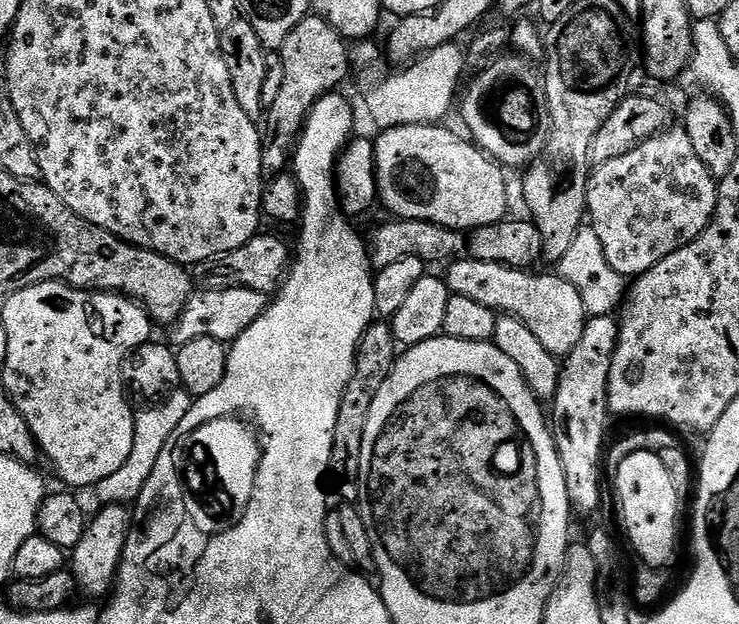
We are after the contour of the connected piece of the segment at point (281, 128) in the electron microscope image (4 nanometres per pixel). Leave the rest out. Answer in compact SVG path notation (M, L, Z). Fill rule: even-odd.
M309 14L286 34L286 42L278 49L282 62L282 86L274 106L266 109L268 121L262 124L260 167L265 173L280 174L289 167L290 157L300 139L300 130L310 110L324 96L331 96L348 76L350 44L343 36L318 15Z

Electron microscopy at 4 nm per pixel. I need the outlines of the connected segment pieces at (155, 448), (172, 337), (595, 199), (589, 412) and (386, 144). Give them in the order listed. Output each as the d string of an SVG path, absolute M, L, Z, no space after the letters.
M177 390L151 406L144 406L148 408L139 409L136 412L134 447L130 450L130 455L126 457L125 464L114 475L110 478L102 478L102 482L98 482L95 486L94 495L100 499L101 505L135 505L138 494L142 494L142 486L146 486L150 474L154 474L154 465L158 462L158 454L162 454L166 442L170 442L170 434L174 434L174 430L178 430L182 418L186 418L186 414L190 414L193 399L189 392Z
M208 288L203 291L193 291L192 297L186 302L180 317L167 329L166 340L173 349L179 350L182 346L186 346L186 342L194 342L194 338L214 338L220 340L225 346L231 345L232 341L237 340L242 333L250 330L250 326L254 326L256 319L263 316L265 308L270 303L269 297L265 293L249 288Z
M669 126L663 132L658 132L646 142L642 142L634 150L622 154L622 158L610 158L610 162L595 165L594 171L588 176L586 216L590 221L590 226L598 234L598 238L602 238L602 250L606 250L606 260L610 262L610 266L614 266L614 270L618 270L620 276L635 278L644 272L649 272L654 266L658 266L658 262L662 262L662 258L670 258L670 254L674 254L674 250L682 250L682 246L694 242L704 233L706 226L712 221L712 215L716 209L717 187L717 177L712 176L710 170L706 170L706 166L702 166L702 158L698 158L698 154L694 154L694 146L690 143L690 134L683 126L676 126L676 128Z
M615 315L593 316L578 346L563 357L558 390L550 401L550 427L556 440L558 458L566 478L568 500L573 513L596 512L604 492L600 489L600 459L605 459L604 435L608 432L608 379L610 362L620 337L620 322Z
M439 123L394 126L375 137L379 203L384 203L393 217L434 222L463 233L505 219L509 215L505 169L471 139L440 127L444 126Z

